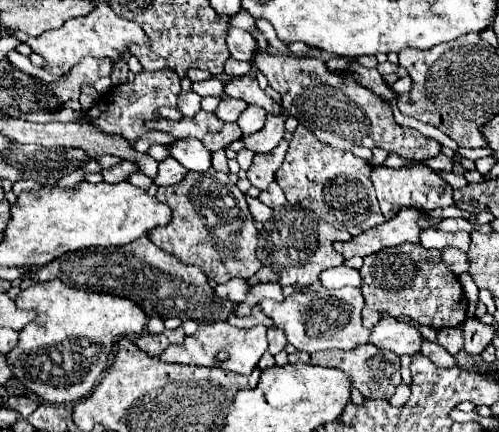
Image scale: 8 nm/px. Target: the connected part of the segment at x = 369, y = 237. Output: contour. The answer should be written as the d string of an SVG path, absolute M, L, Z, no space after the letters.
M405 207L393 219L385 221L383 225L377 225L377 227L373 227L369 231L359 233L347 243L337 243L337 251L343 255L343 259L349 259L353 255L367 257L367 255L377 253L377 251L381 251L385 247L401 245L405 241L419 243L419 231L421 231L419 225L417 225L419 217L427 219L431 223L437 223L435 219L423 215L421 211Z

